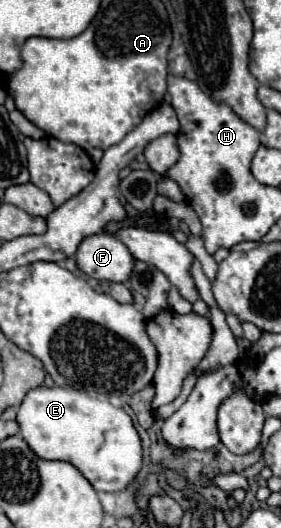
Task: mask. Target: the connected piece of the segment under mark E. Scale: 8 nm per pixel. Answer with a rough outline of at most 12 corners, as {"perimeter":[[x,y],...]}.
{"perimeter":[[35,388],[17,410],[43,460],[125,490],[143,448],[123,408]]}

